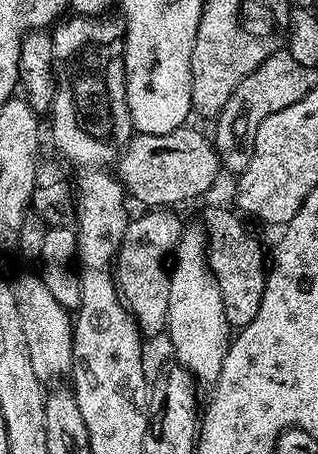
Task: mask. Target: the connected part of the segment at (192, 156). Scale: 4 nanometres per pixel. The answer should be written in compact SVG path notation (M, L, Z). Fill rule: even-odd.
M182 127L167 135L147 135L137 133L125 147L119 158L119 176L122 185L130 198L142 201L145 207L178 207L184 201L193 201L201 197L217 181L217 176L223 173L221 154L217 152L216 144L209 141L197 129Z

